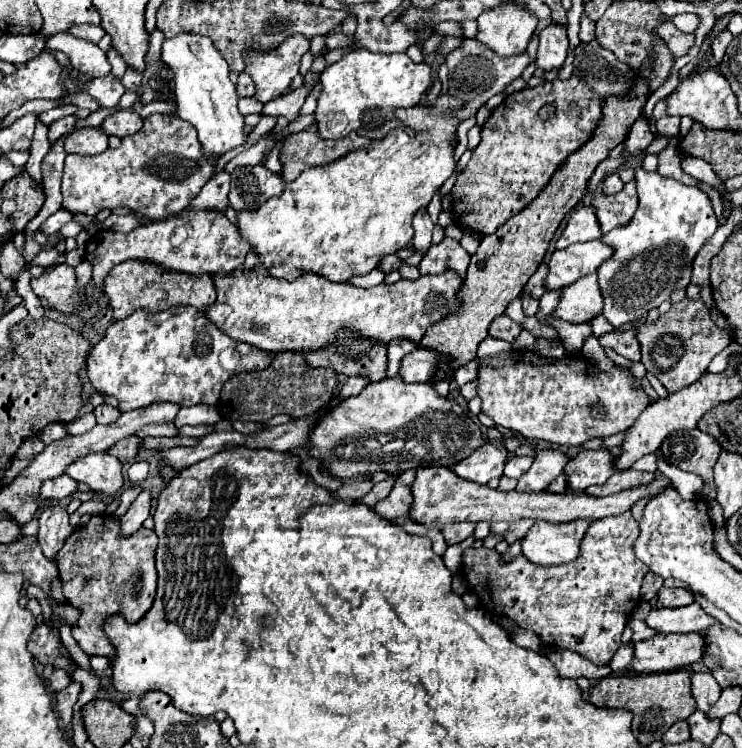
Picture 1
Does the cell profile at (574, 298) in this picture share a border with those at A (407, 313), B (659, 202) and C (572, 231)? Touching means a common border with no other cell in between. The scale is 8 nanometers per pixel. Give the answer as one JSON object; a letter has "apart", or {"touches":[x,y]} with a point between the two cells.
{"A":"apart","B":{"touches":[600,291]},"C":"apart"}

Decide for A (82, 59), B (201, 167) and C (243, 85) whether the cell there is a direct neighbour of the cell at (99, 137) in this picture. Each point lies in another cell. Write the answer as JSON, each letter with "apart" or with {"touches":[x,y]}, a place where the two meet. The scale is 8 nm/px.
{"A":"apart","B":{"touches":[88,154]},"C":"apart"}

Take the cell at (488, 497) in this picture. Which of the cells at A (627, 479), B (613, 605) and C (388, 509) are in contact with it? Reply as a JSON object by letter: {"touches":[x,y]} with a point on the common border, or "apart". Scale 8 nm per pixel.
{"A":{"touches":[618,492]},"B":{"touches":[610,516]},"C":{"touches":[411,494]}}

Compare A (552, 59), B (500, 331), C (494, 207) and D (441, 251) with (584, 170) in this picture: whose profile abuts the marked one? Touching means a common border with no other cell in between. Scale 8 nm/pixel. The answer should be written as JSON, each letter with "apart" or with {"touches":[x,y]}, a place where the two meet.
{"A":"apart","B":{"touches":[493,320]},"C":{"touches":[553,175]},"D":{"touches":[467,267]}}

